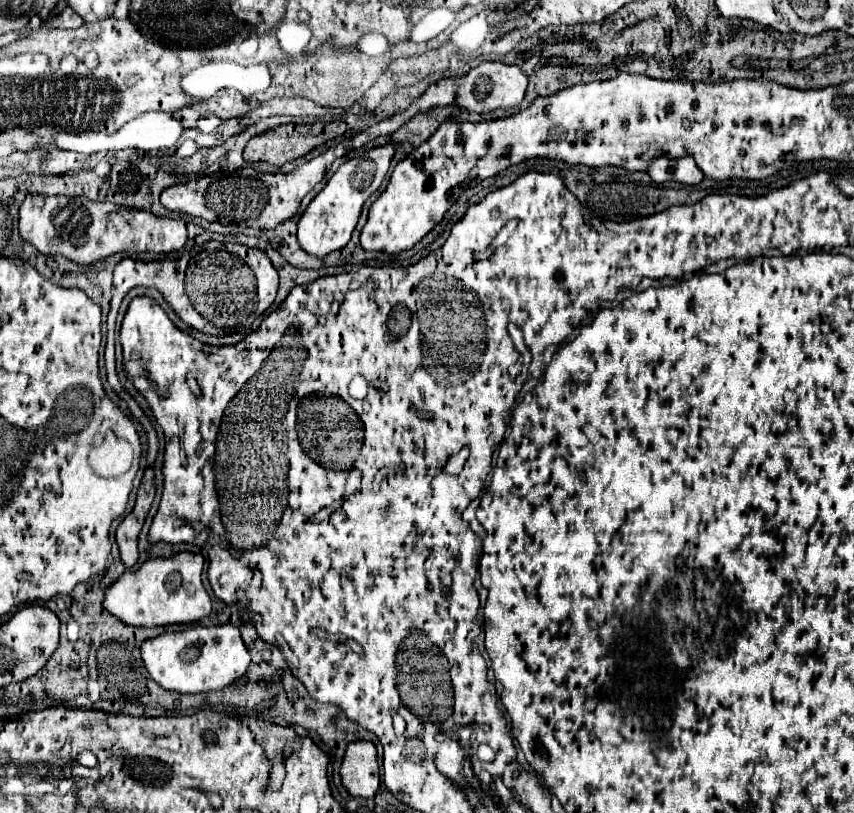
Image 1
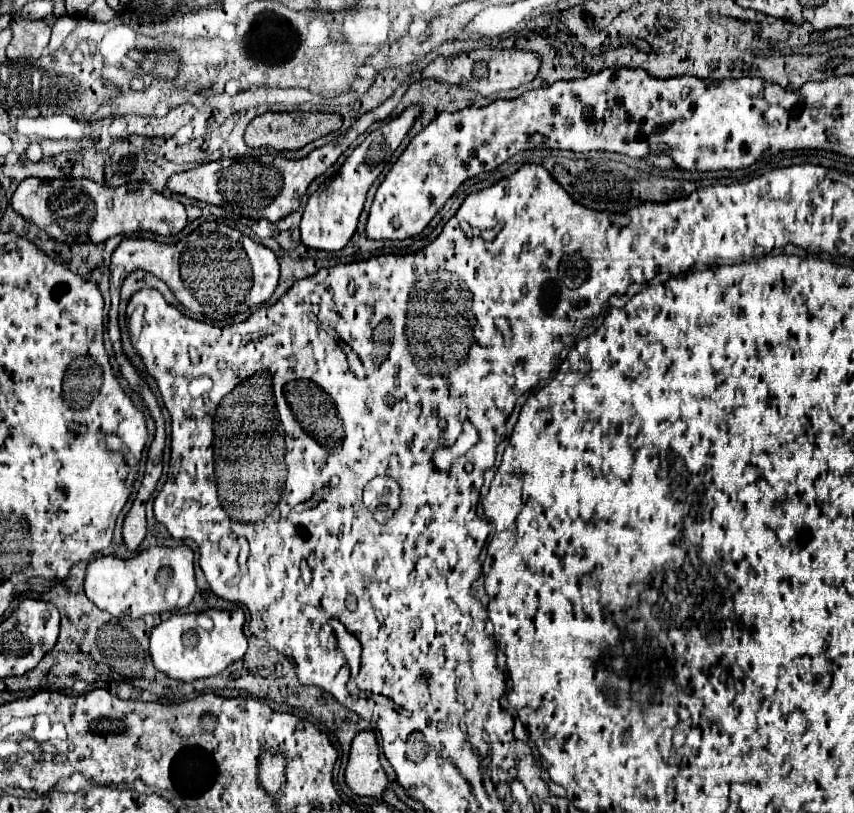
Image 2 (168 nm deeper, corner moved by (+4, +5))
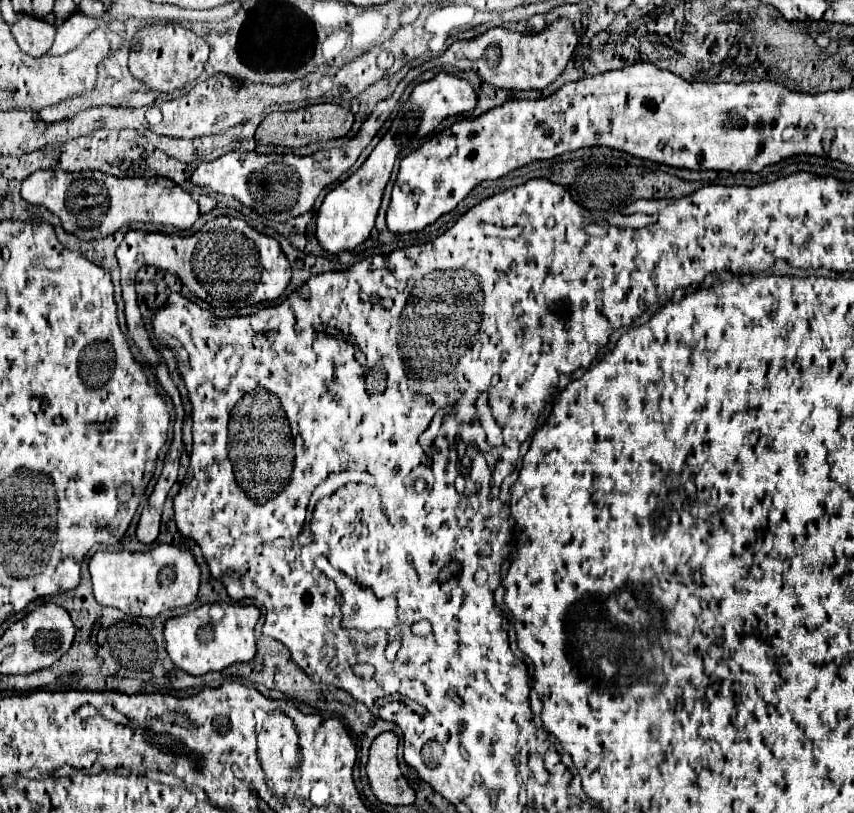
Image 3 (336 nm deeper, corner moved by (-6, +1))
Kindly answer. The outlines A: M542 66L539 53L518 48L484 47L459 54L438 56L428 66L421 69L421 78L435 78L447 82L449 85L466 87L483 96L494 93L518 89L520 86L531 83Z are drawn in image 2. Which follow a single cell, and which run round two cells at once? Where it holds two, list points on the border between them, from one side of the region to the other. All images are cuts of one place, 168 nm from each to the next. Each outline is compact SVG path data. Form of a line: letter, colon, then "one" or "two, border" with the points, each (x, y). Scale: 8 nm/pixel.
A: one

